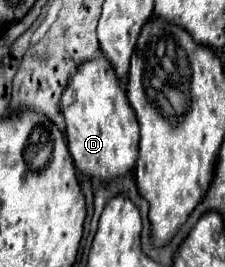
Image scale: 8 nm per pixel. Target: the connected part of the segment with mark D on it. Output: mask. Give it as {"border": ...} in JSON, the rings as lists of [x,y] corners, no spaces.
{"border":[[[105,56],[87,60],[77,68],[61,96],[61,114],[65,118],[65,138],[75,168],[87,176],[113,180],[125,176],[137,160],[139,124],[129,108],[125,90]]]}

